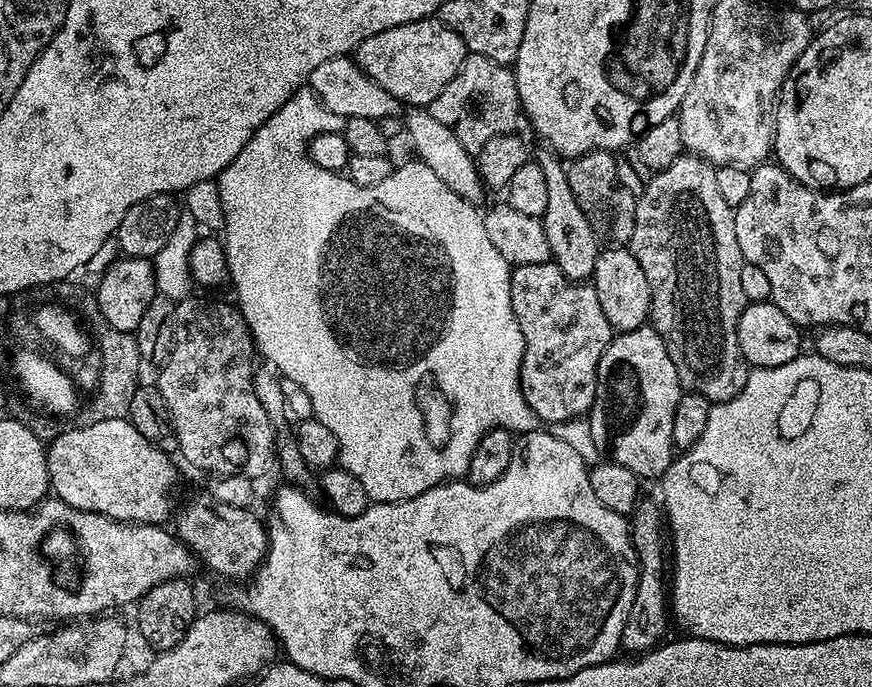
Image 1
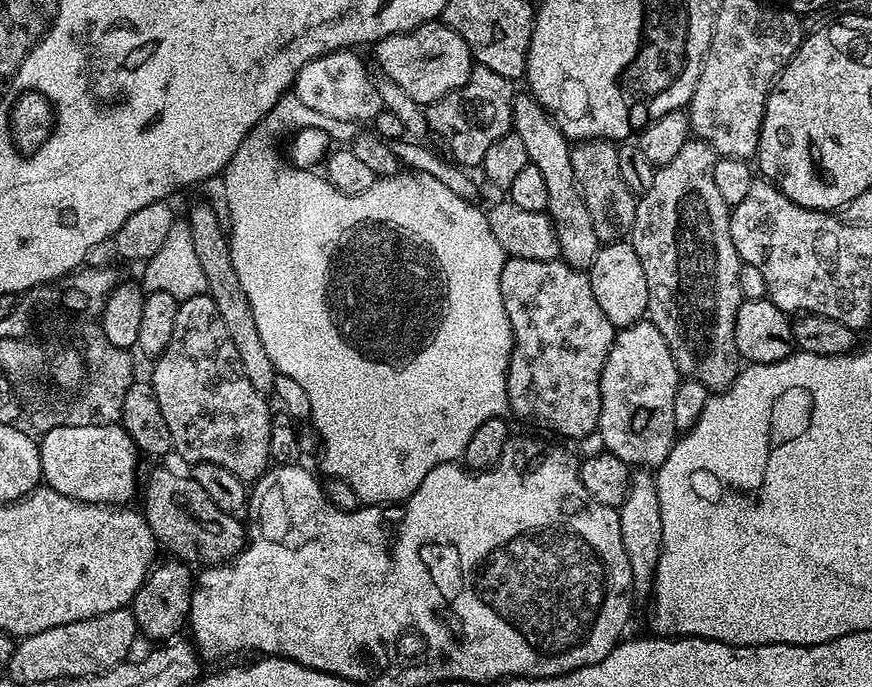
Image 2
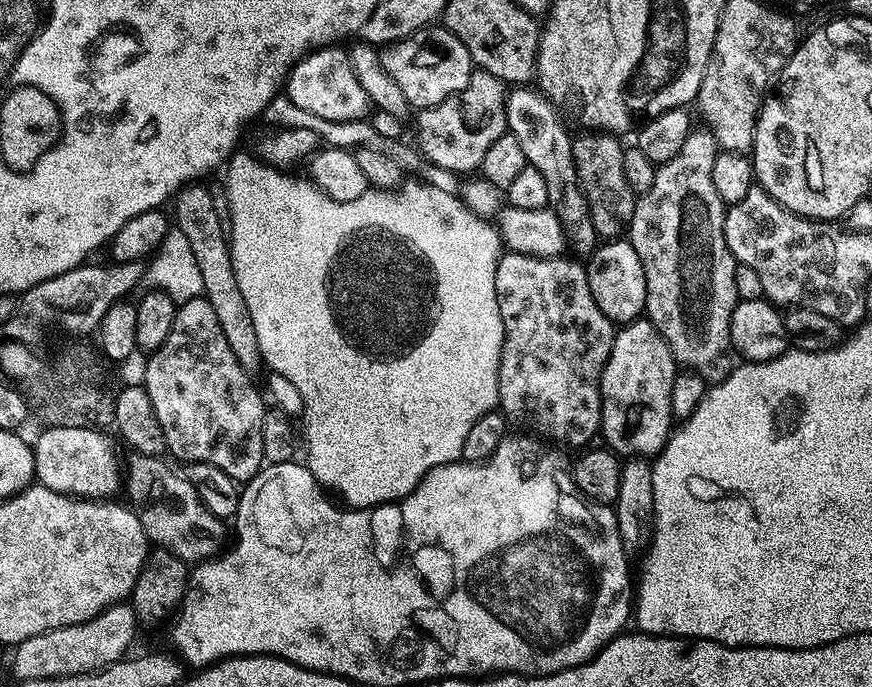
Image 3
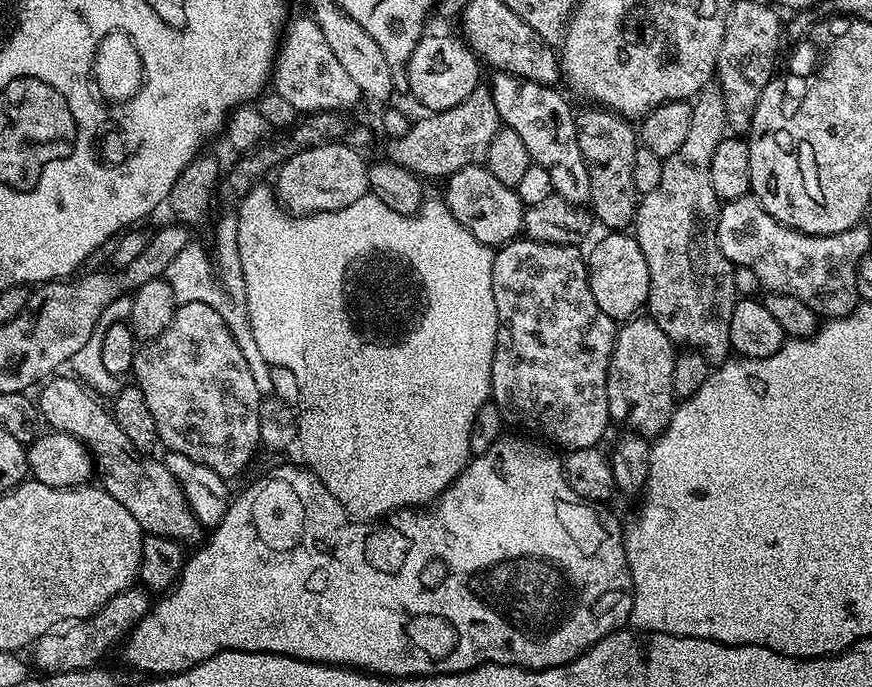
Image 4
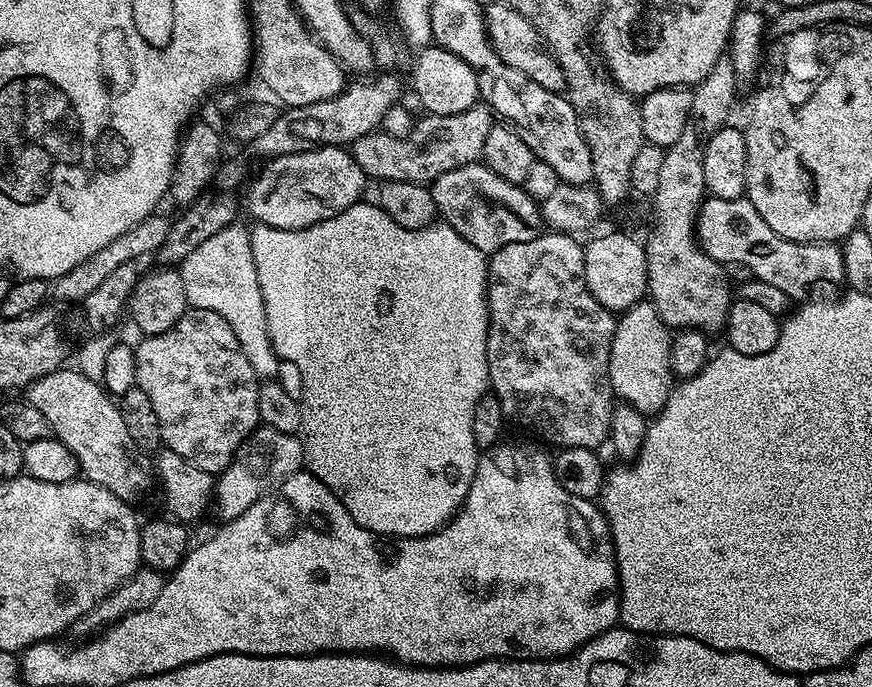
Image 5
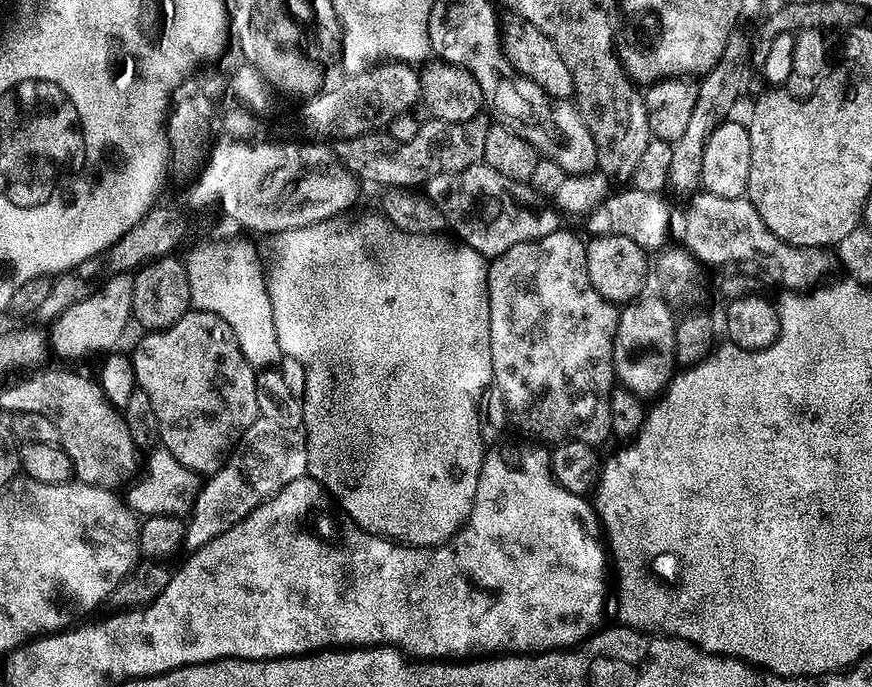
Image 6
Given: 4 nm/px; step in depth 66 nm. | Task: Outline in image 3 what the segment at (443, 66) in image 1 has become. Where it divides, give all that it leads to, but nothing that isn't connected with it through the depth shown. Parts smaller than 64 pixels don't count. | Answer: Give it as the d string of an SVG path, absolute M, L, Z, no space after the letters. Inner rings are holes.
M443 26L419 28L413 36L387 45L380 52L380 61L386 74L398 82L409 105L416 110L440 104L450 98L450 94L458 94L458 90L470 82L474 71L466 46L462 46L460 39Z

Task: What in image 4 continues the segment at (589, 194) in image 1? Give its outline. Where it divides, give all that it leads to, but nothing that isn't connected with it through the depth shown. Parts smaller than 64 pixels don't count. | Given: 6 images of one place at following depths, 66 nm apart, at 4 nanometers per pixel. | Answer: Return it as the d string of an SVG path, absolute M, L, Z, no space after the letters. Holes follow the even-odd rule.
M599 106L576 116L578 150L586 162L590 176L590 212L608 230L628 230L633 227L638 207L638 193L634 186L634 154L638 147L638 132L623 116Z

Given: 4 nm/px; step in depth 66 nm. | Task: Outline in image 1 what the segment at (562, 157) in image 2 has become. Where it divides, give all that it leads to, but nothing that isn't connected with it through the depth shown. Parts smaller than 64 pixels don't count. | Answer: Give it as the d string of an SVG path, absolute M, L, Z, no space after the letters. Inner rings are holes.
M551 150L535 153L535 163L542 166L542 174L546 177L546 190L550 190L550 199L546 202L543 214L546 242L550 242L551 263L566 274L566 278L581 282L591 281L594 266L602 251L601 241L597 240L594 230L590 230L590 222L586 222L586 214L582 214L582 206L578 206L578 198L574 198L574 190L570 190L570 178L565 161Z

